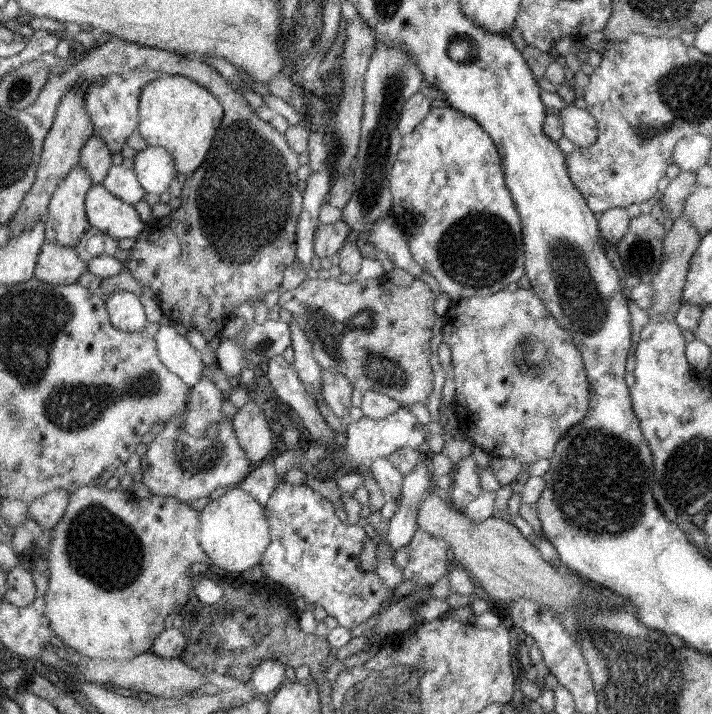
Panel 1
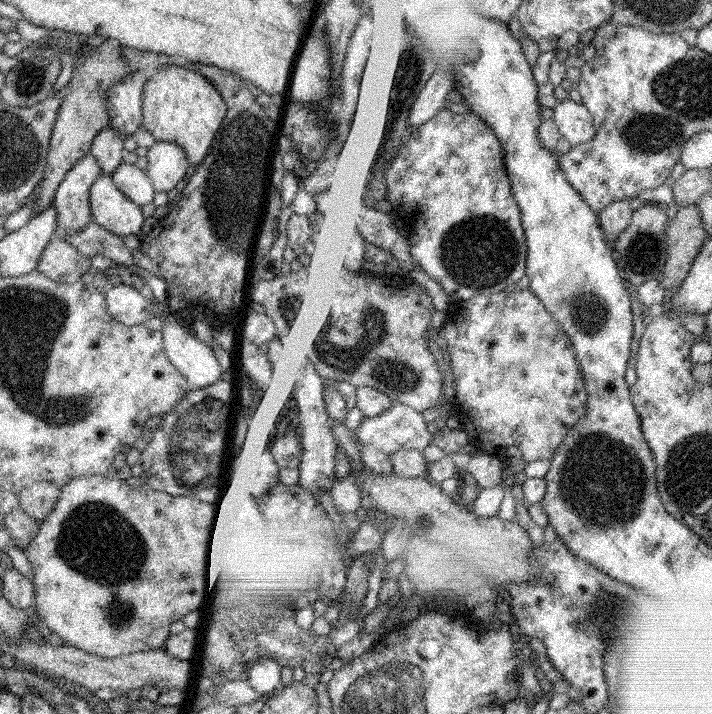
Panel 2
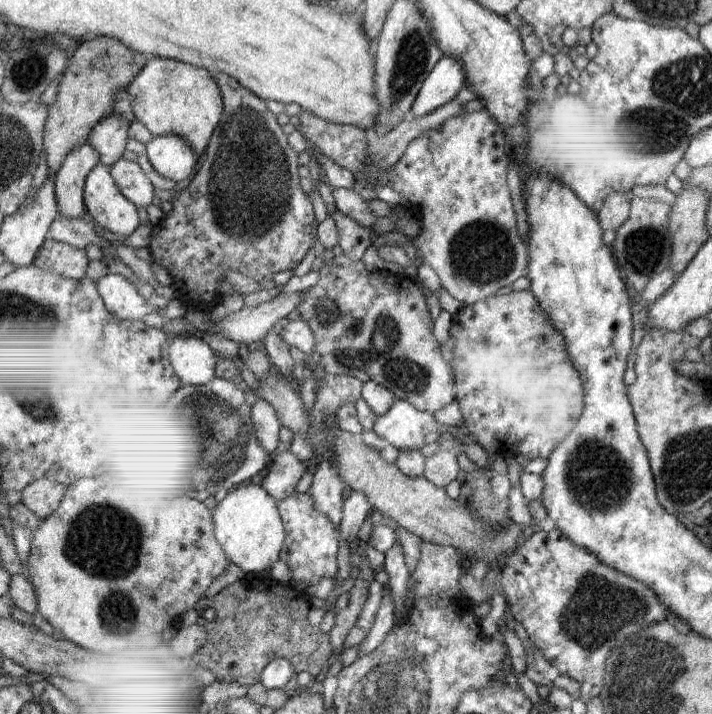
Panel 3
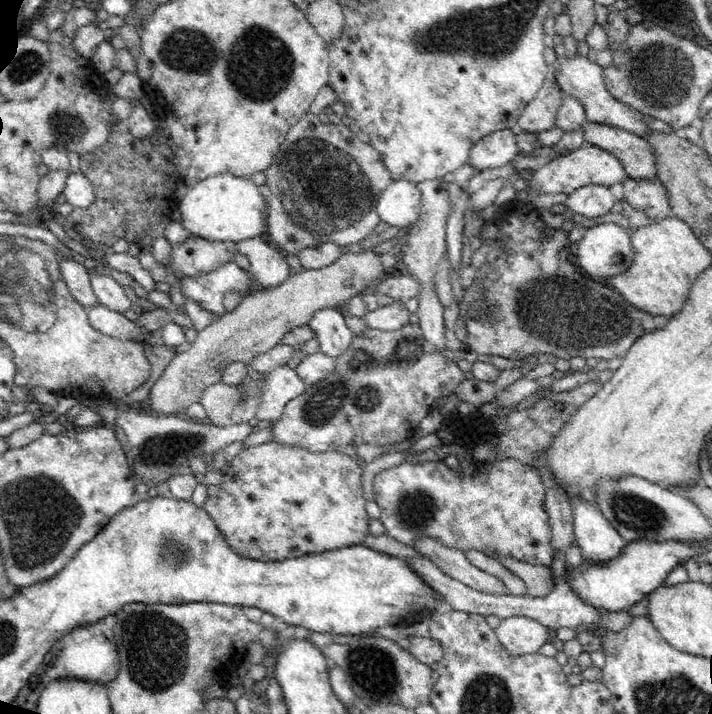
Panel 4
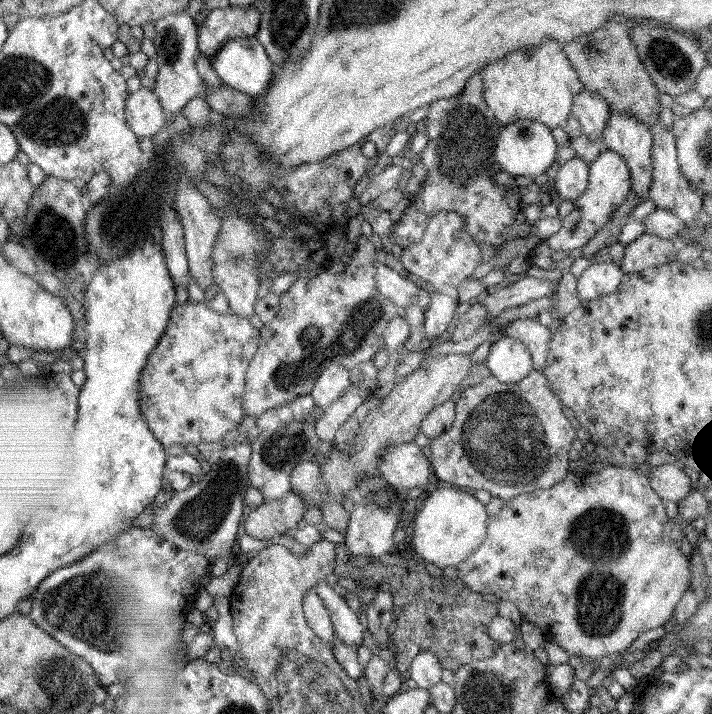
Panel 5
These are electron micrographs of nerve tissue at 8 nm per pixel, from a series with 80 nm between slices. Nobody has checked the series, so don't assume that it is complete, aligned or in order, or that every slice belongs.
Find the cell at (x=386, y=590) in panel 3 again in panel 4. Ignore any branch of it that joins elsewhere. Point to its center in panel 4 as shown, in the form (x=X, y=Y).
(x=75, y=276)

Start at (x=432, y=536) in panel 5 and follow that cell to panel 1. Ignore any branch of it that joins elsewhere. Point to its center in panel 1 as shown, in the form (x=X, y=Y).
(x=234, y=531)

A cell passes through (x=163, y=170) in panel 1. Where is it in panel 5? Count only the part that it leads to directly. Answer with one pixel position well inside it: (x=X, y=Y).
(x=524, y=148)

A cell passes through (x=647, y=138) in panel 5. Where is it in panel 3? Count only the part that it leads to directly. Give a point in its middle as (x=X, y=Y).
(x=70, y=182)

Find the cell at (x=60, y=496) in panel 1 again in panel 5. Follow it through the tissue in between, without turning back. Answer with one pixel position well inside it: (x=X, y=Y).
(x=670, y=484)

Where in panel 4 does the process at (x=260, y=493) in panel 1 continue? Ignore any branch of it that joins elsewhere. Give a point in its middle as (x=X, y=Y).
(x=268, y=268)

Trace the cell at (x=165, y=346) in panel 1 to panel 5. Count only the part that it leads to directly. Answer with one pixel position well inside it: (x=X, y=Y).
(x=508, y=361)

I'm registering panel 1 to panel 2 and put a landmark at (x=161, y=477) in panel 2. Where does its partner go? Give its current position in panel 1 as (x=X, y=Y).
(x=157, y=477)

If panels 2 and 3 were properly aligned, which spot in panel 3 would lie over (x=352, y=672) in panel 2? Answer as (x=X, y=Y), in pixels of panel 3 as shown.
(x=355, y=672)

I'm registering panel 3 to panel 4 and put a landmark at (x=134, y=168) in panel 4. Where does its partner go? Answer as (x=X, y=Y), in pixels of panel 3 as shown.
(x=244, y=626)

